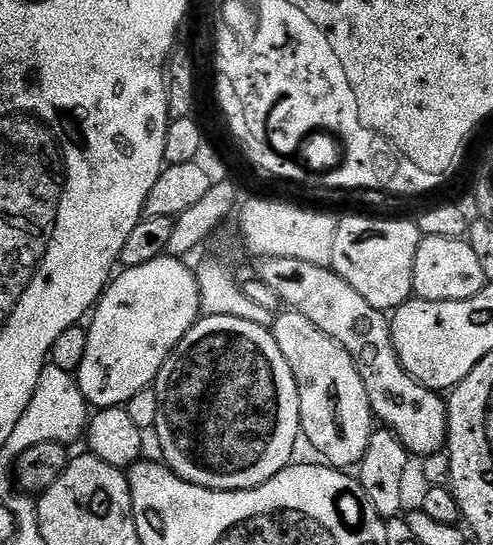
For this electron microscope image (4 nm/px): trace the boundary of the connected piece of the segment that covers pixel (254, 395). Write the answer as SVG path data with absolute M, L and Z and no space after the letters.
M204 316L193 324L190 332L182 336L174 352L162 364L158 372L154 389L158 396L158 420L154 427L154 435L160 441L160 450L164 453L163 461L169 470L192 482L196 486L205 486L211 490L253 490L270 481L278 472L282 472L293 461L292 453L296 450L296 441L301 441L300 428L300 390L294 380L294 372L290 372L290 364L286 364L286 356L278 348L271 329L259 326L250 320L238 320L238 316Z

